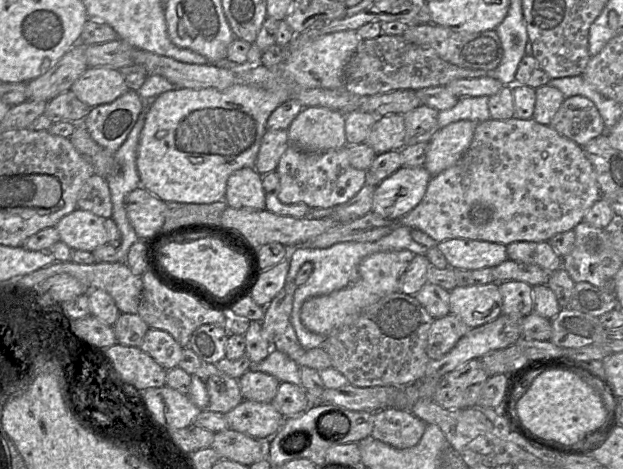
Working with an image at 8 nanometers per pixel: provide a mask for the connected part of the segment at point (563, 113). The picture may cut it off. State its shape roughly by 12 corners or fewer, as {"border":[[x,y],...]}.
{"border":[[584,96],[565,98],[549,126],[581,147],[606,131]]}

